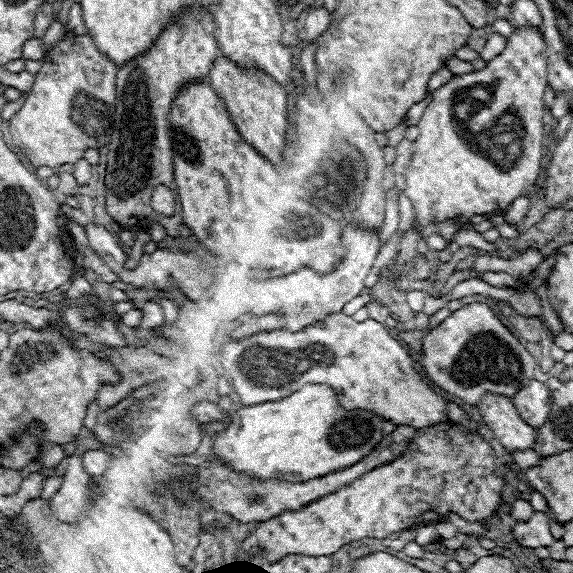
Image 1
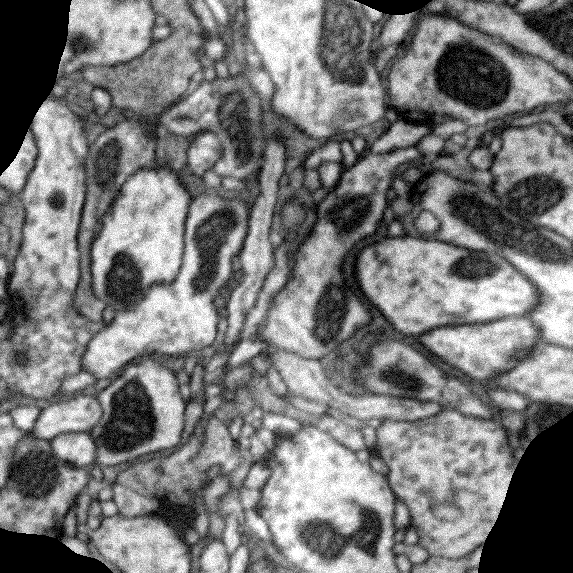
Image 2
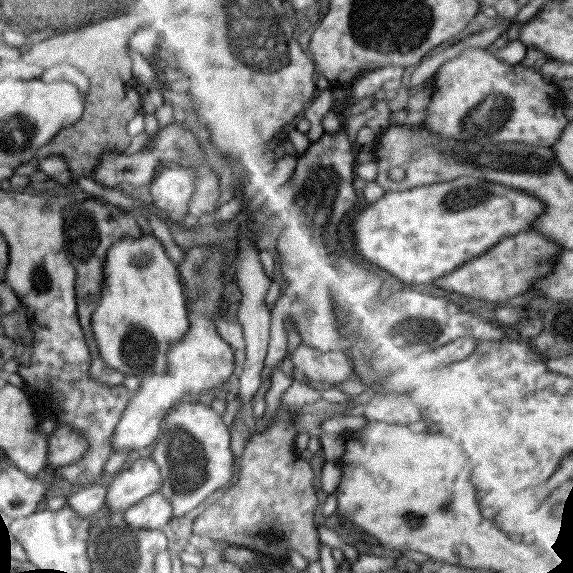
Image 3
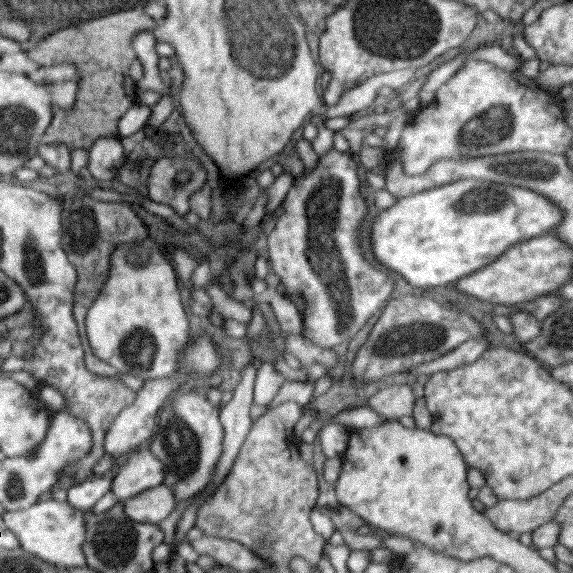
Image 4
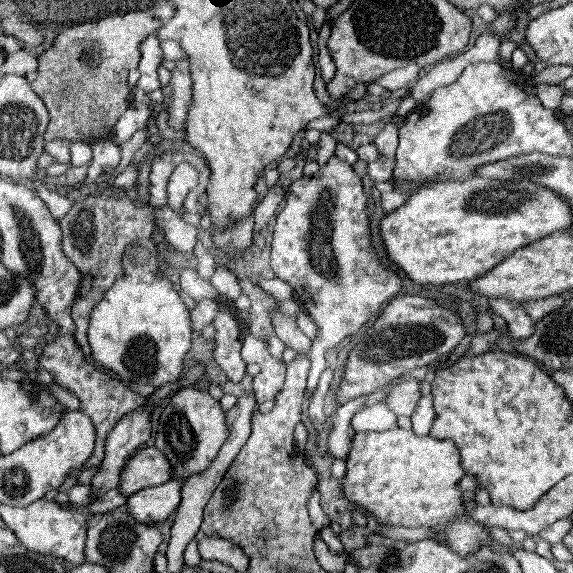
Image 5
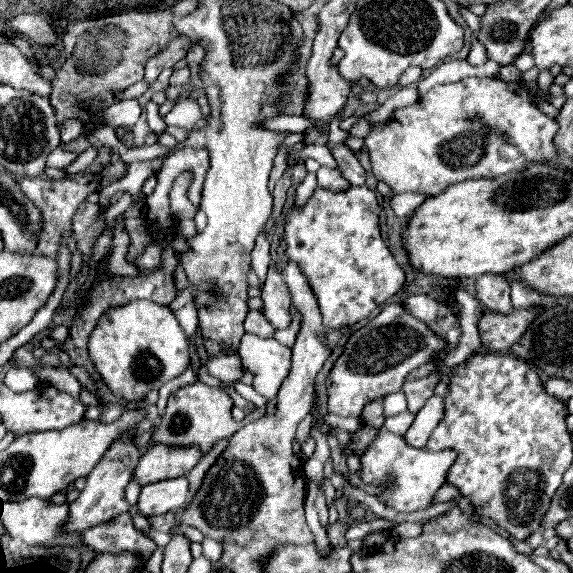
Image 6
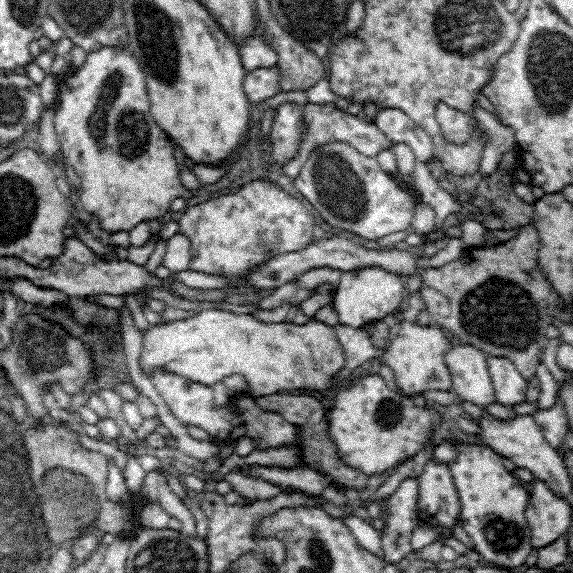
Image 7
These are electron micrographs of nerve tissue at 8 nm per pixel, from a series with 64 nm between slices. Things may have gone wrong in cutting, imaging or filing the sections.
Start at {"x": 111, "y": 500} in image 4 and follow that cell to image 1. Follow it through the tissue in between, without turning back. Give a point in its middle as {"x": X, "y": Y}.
{"x": 572, "y": 480}

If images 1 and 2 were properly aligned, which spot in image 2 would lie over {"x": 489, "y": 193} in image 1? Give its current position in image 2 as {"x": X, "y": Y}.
{"x": 278, "y": 501}

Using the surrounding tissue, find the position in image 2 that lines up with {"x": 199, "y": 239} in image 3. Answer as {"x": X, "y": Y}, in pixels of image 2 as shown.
{"x": 218, "y": 206}

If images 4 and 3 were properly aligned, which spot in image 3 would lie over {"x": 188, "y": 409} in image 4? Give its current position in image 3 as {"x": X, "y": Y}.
{"x": 192, "y": 415}

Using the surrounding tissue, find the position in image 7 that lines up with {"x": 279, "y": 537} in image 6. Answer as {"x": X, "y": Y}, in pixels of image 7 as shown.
{"x": 536, "y": 263}

